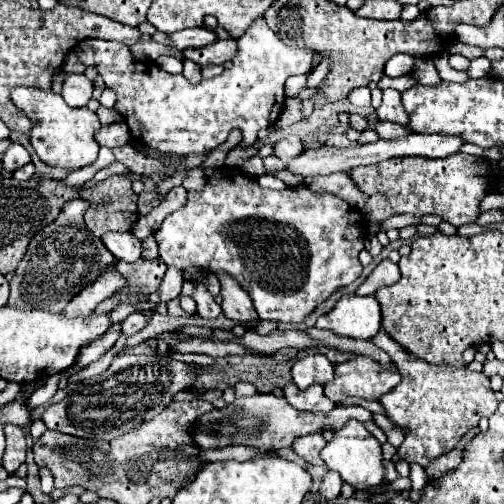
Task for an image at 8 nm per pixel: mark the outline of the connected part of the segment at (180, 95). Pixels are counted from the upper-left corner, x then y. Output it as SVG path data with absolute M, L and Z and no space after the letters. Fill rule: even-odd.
M258 18L252 22L252 26L244 32L244 36L238 38L238 54L232 60L232 66L224 70L220 76L202 80L200 84L190 84L182 74L168 74L156 66L156 62L148 60L134 60L128 52L126 44L120 42L106 42L106 40L84 40L78 44L80 48L80 60L86 66L98 66L100 76L104 78L106 86L112 88L118 96L114 108L124 116L124 122L128 124L132 136L146 144L152 150L158 150L162 154L202 154L210 152L216 146L220 146L232 128L240 128L244 134L244 140L240 146L252 146L256 142L256 136L262 128L272 126L282 108L284 108L284 82L290 76L296 74L308 74L314 64L314 52L308 48L294 48L284 44L266 24L264 18Z

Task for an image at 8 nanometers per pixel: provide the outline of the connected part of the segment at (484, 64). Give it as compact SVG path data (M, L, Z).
M482 56L482 58L474 58L470 62L470 68L468 68L468 76L470 78L480 78L480 76L486 76L490 72L490 62Z

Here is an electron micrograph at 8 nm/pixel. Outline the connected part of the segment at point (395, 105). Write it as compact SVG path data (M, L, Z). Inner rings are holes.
M386 88L386 90L384 90L382 106L380 106L376 112L378 112L378 116L380 116L382 120L390 120L390 122L408 126L408 114L406 114L404 108L402 108L400 92L394 90L394 88Z

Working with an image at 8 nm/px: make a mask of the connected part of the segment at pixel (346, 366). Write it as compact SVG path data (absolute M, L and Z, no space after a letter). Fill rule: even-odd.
M364 356L336 364L334 372L334 380L324 384L324 394L336 404L346 396L378 400L400 382L400 372L388 372L388 368L382 368L382 364Z

